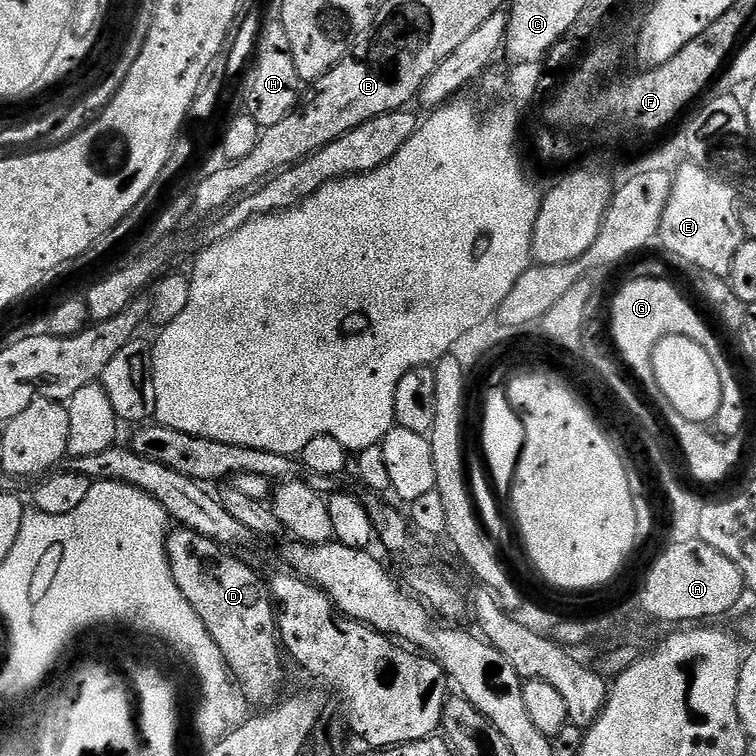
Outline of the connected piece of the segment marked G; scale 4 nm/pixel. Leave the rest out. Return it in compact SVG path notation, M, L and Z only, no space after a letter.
M645 278L643 282L634 284L631 281L622 283L620 291L615 293L616 304L616 338L620 341L624 355L631 364L640 364L640 360L652 360L654 346L667 336L681 336L688 332L688 338L696 336L696 342L713 340L717 333L702 317L696 313L693 301L676 296L672 288L666 284L656 284Z

